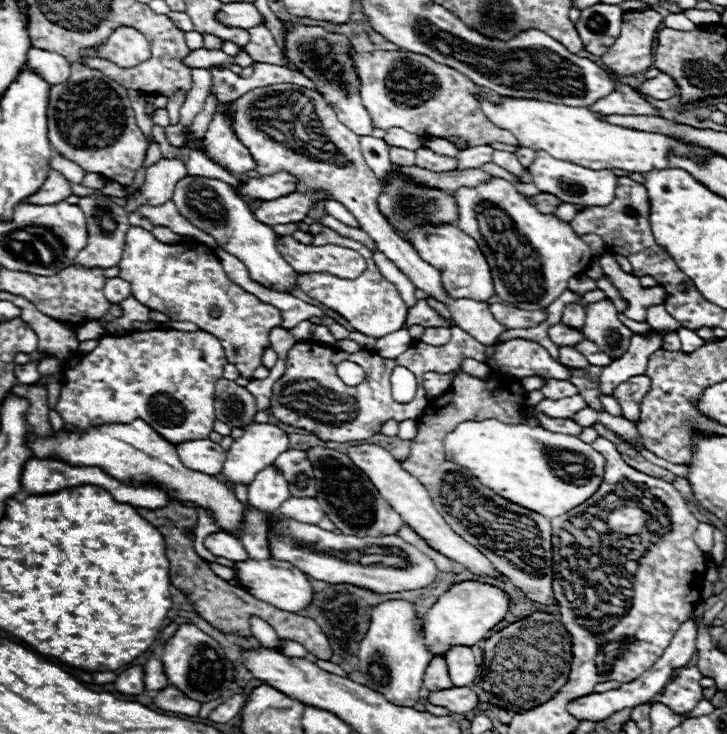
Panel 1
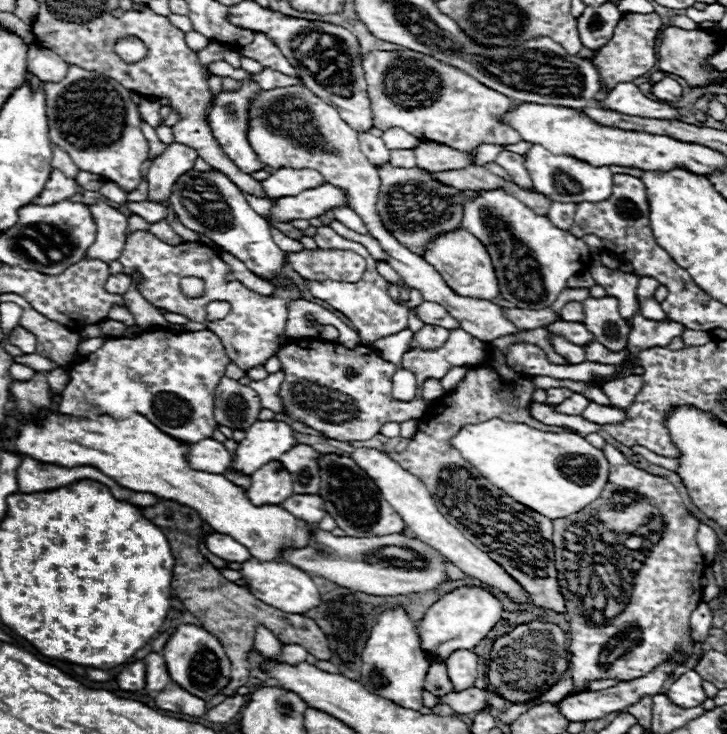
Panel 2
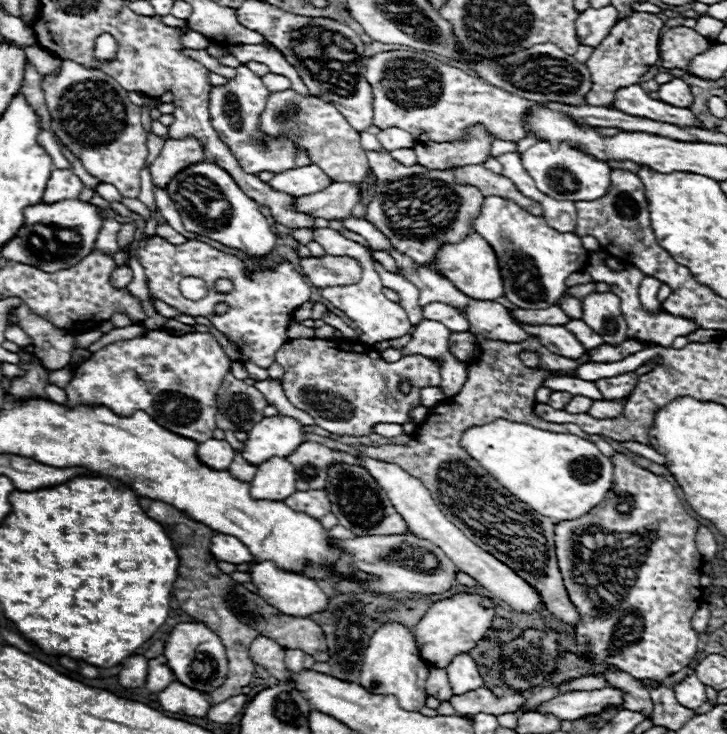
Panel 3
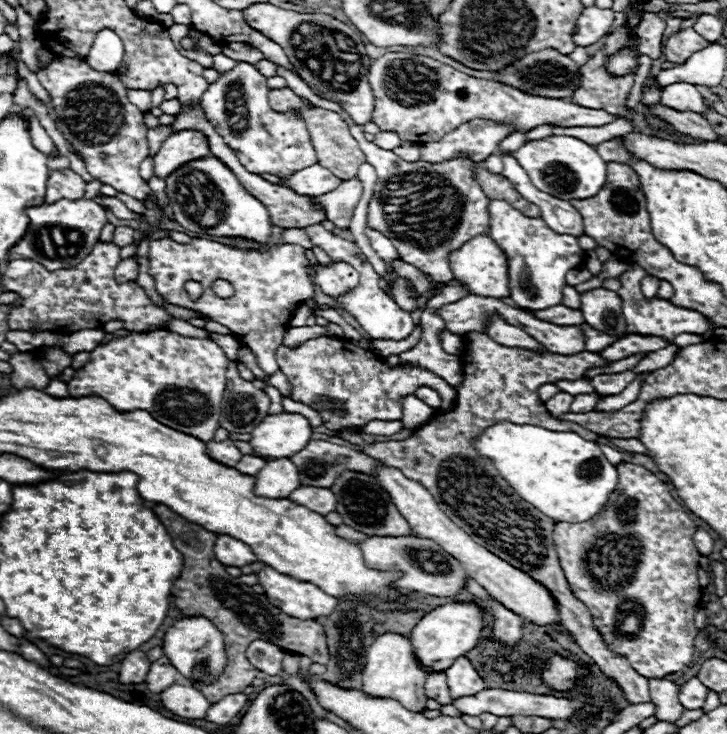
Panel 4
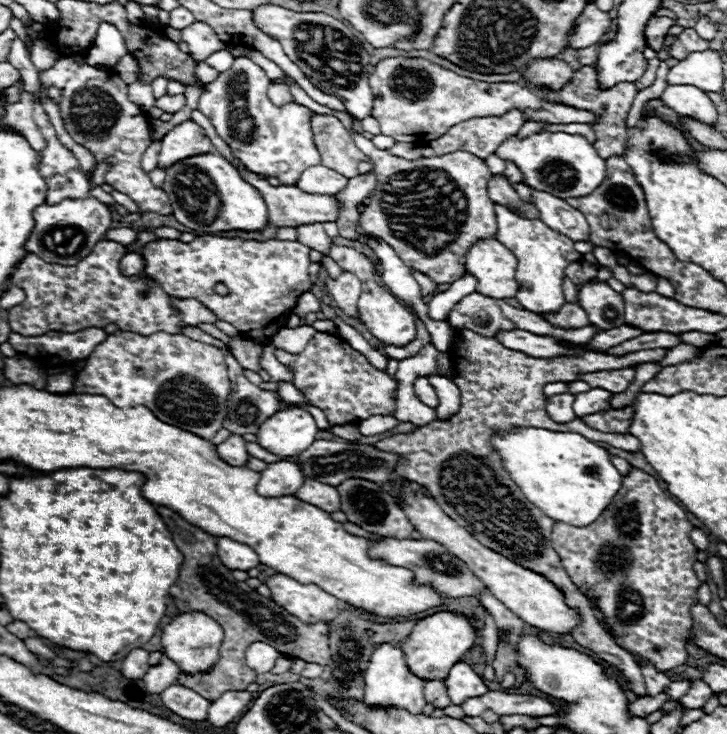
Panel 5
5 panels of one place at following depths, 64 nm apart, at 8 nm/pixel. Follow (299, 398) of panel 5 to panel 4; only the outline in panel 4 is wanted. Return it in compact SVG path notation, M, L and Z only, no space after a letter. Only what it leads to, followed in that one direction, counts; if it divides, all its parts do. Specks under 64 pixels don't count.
M278 370L276 374L270 374L270 378L268 378L268 384L270 386L276 386L284 396L290 396L290 386L288 386L288 380L286 380L286 376Z

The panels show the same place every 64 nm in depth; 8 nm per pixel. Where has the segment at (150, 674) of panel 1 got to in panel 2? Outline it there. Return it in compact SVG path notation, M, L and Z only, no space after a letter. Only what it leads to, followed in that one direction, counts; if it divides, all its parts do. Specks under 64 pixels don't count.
M148 654L146 656L146 690L164 690L172 684L168 670L166 670L166 662L160 654Z

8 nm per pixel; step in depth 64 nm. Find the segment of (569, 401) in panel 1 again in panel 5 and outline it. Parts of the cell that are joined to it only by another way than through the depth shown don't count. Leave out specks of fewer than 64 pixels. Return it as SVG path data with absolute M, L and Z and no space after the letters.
M592 388L590 392L584 392L584 394L576 396L576 400L574 400L574 414L576 416L586 416L586 414L610 410L610 406L608 406L608 398L610 396L612 394L602 390L602 388Z

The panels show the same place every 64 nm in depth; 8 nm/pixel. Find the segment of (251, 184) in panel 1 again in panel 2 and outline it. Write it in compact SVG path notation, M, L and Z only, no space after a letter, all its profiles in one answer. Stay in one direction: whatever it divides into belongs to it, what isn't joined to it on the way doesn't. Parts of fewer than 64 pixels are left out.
M282 168L278 172L272 172L266 180L260 182L266 196L296 196L302 190L322 186L322 176L314 170L294 170L294 168Z

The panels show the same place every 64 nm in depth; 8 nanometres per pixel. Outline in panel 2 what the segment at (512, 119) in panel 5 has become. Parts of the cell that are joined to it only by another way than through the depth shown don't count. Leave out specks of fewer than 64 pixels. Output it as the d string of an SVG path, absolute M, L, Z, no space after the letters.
M420 142L414 148L416 166L428 172L444 172L444 170L458 170L468 166L470 158L468 152L454 150L450 146L436 146L432 142Z

